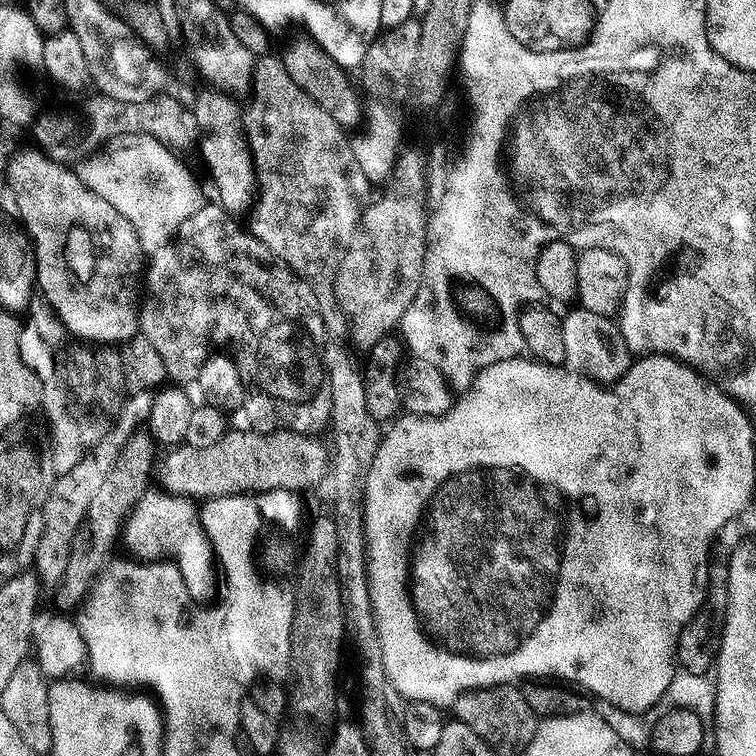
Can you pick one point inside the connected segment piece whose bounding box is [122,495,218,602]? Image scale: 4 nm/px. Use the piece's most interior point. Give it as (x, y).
(154, 535)

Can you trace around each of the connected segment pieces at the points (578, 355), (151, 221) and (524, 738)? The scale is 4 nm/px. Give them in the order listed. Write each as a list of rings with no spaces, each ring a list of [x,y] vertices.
[[[579,306],[573,307],[567,317],[562,320],[562,338],[566,342],[566,358],[564,364],[571,371],[578,372],[582,376],[588,377],[590,380],[596,381],[601,386],[612,386],[615,382],[623,381],[624,376],[628,373],[629,368],[634,363],[633,353],[629,352],[624,335],[620,333],[619,323],[615,319],[603,316],[602,314],[590,314],[590,310]]]
[[[142,133],[114,137],[99,150],[83,157],[74,171],[98,198],[106,198],[138,234],[140,249],[151,254],[169,243],[176,231],[205,203],[192,172],[181,157],[162,142]]]
[[[515,683],[495,684],[489,688],[474,688],[471,692],[461,692],[459,698],[450,705],[450,712],[455,719],[460,720],[478,738],[488,743],[493,753],[512,752],[525,748],[534,738],[538,717],[526,702],[519,687]]]

